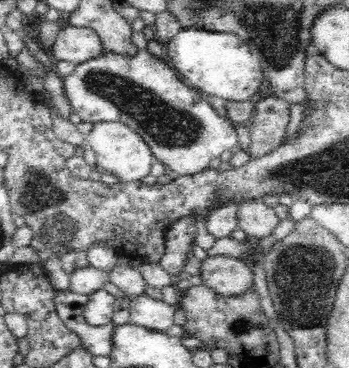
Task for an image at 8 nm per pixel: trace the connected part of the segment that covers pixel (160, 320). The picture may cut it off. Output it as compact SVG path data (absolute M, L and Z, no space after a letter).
M148 294L131 298L130 321L138 327L145 327L158 332L174 325L174 312L176 308L169 306L163 300L154 300Z

